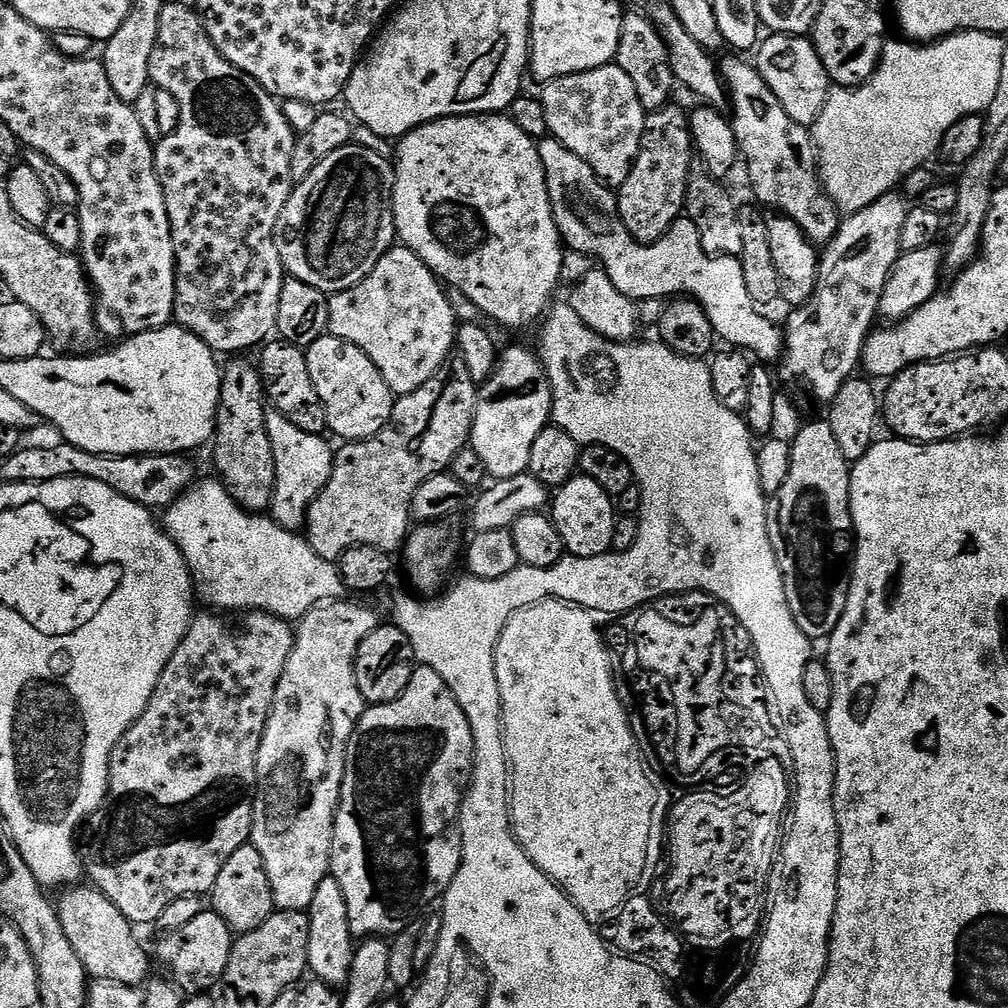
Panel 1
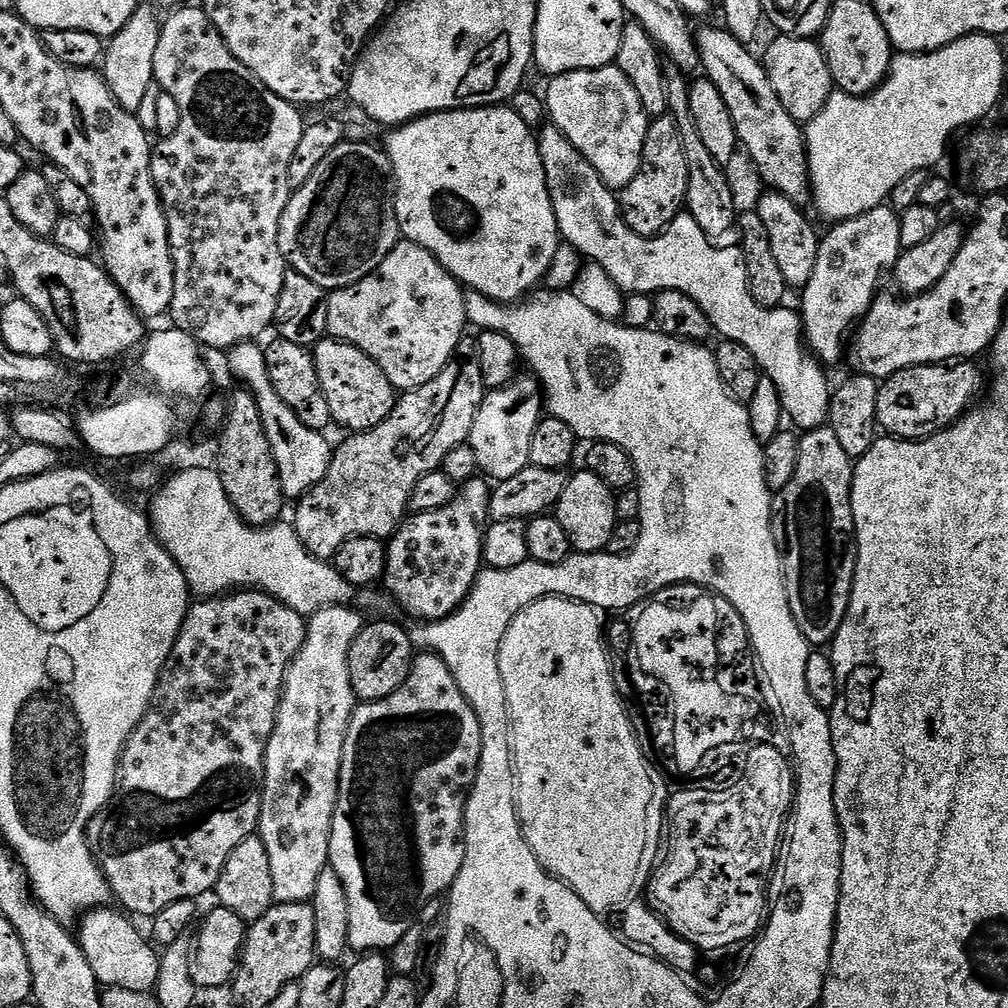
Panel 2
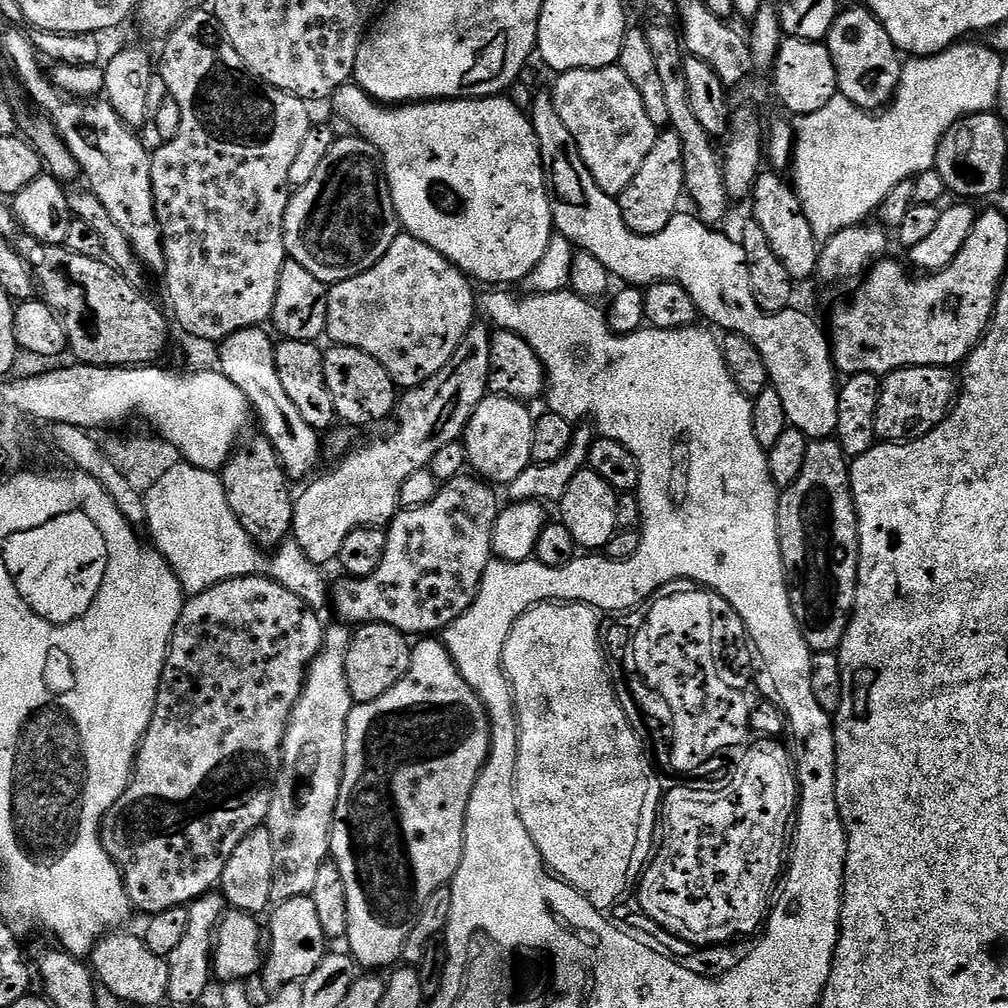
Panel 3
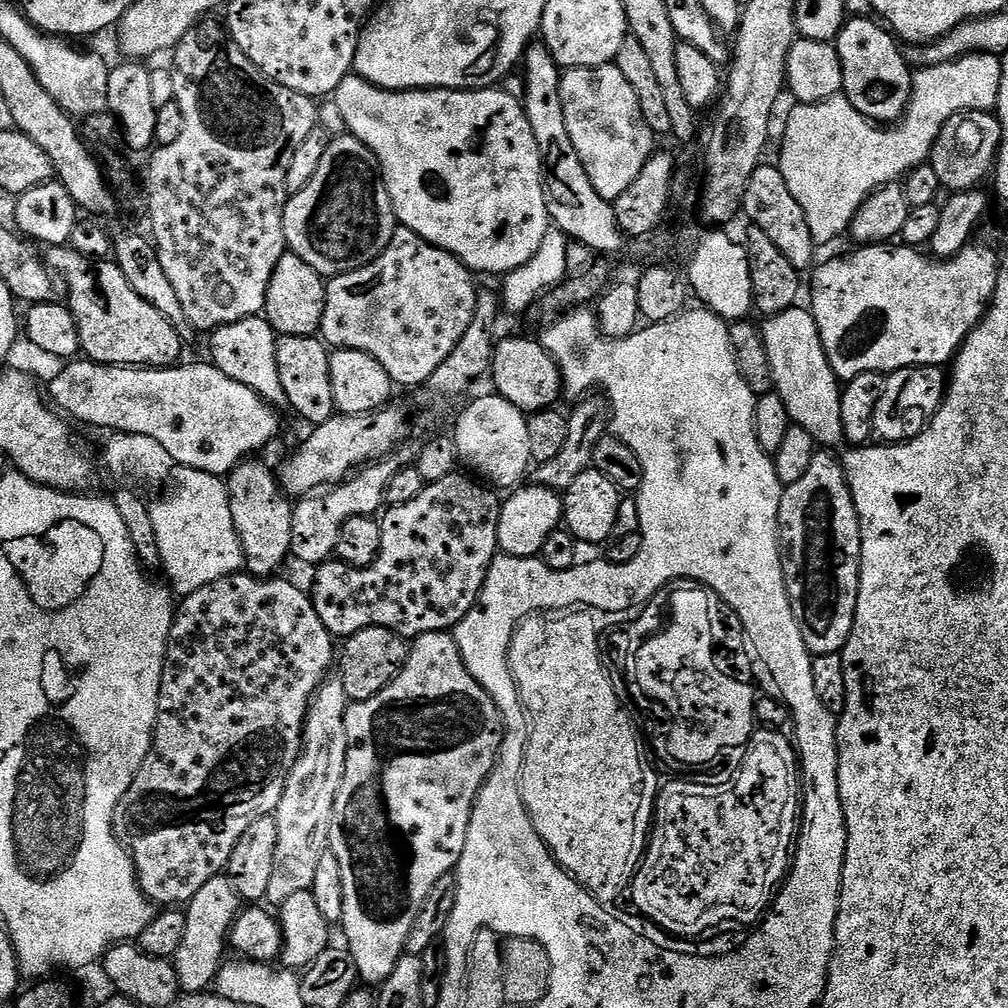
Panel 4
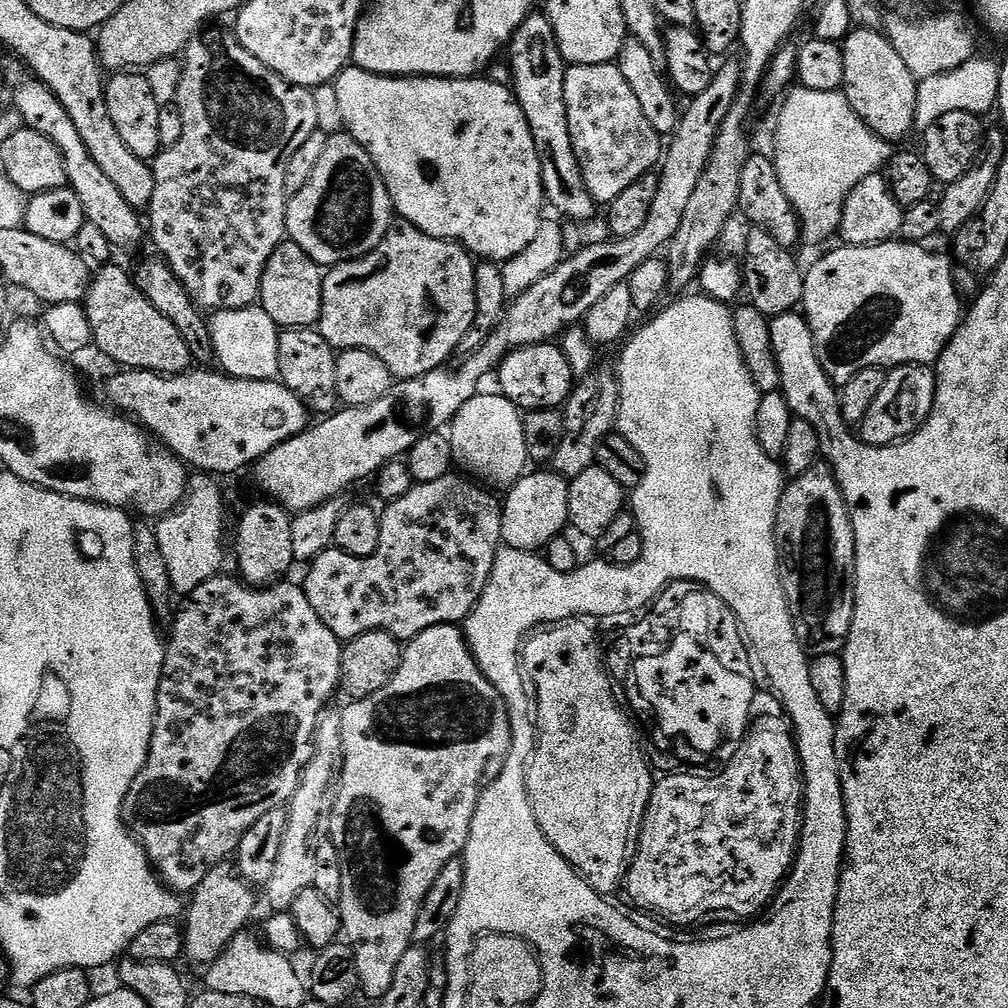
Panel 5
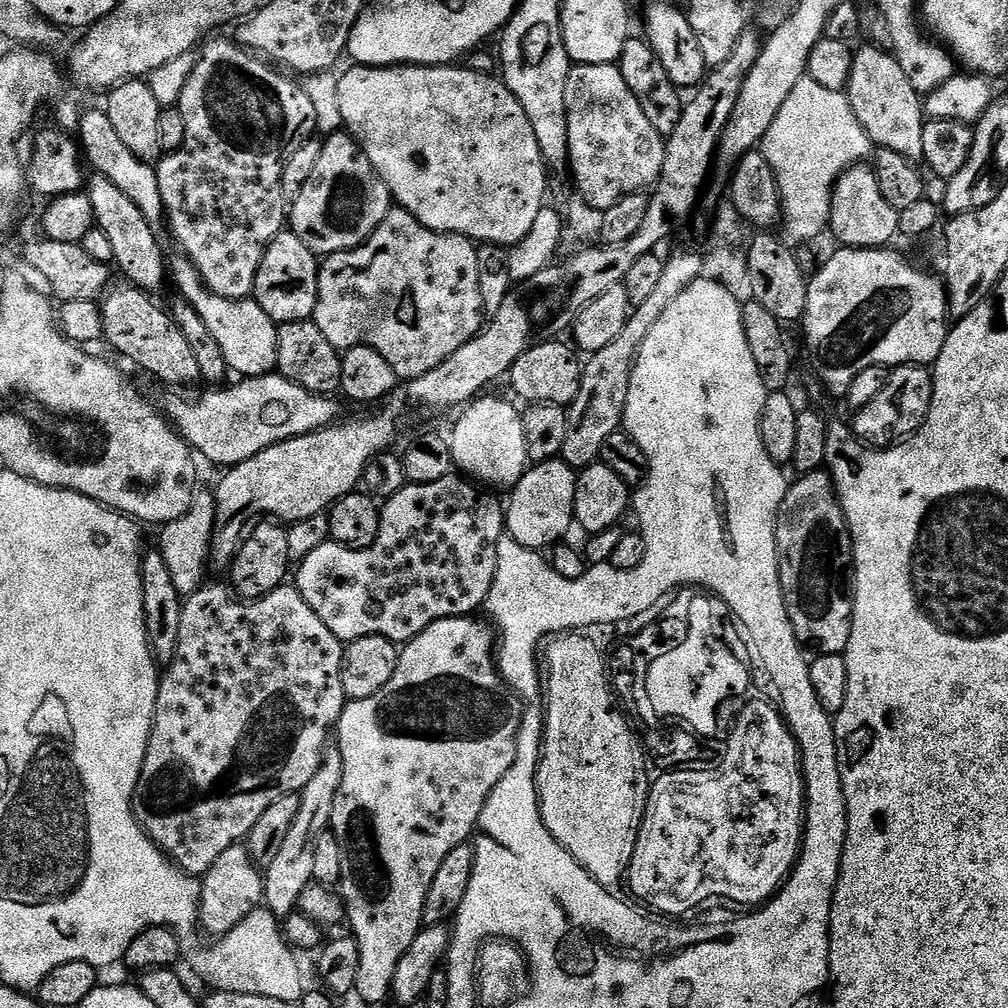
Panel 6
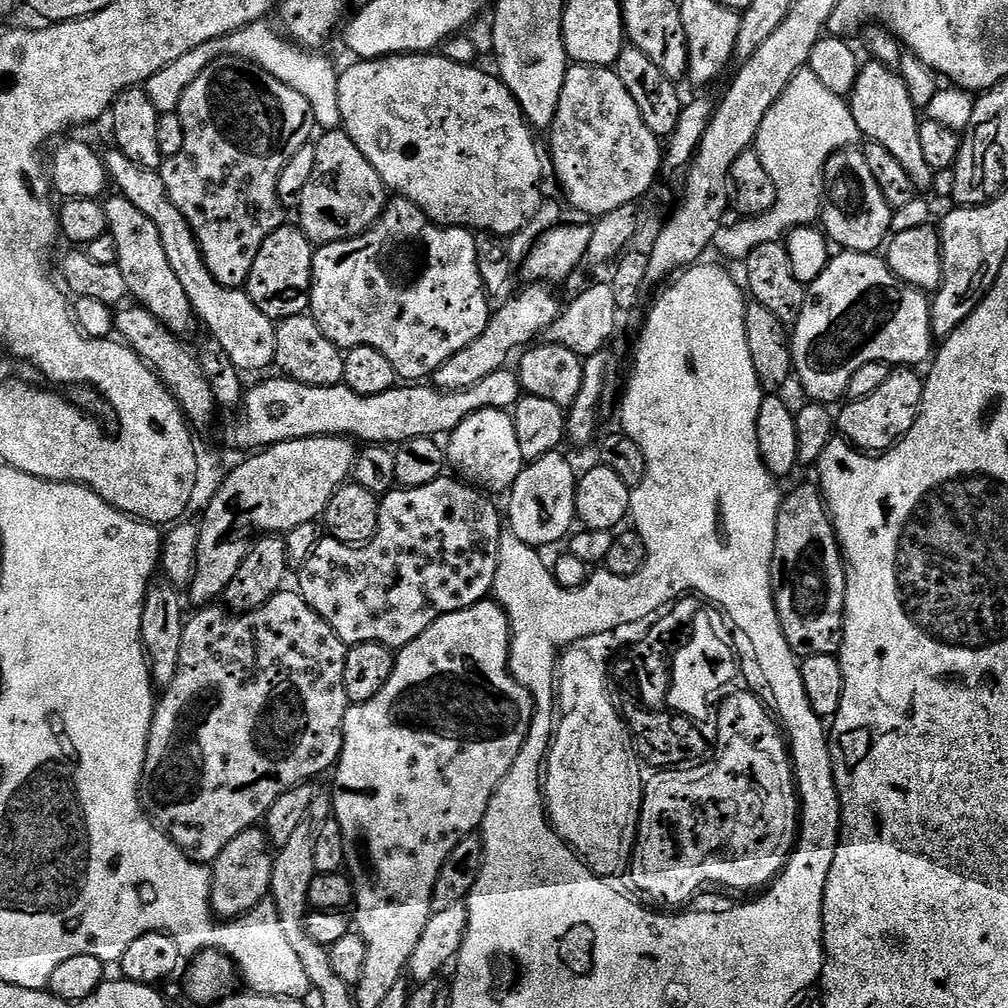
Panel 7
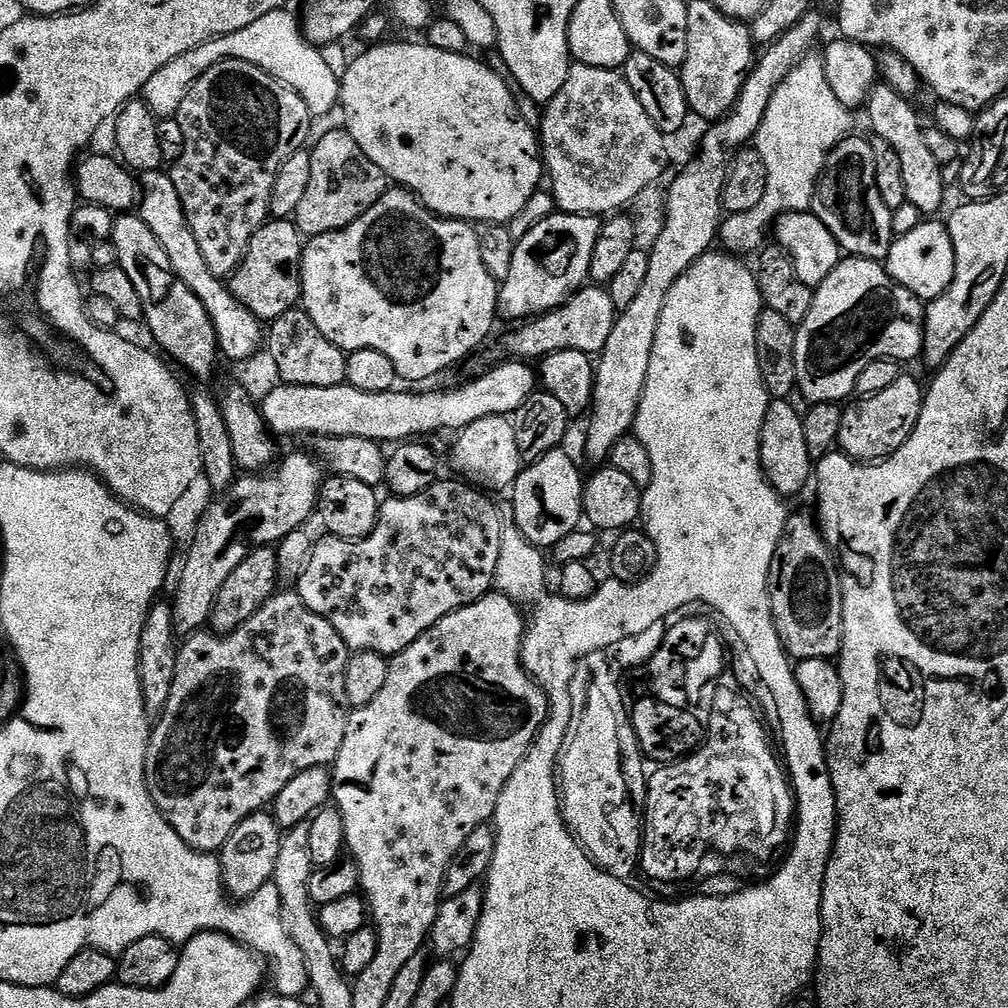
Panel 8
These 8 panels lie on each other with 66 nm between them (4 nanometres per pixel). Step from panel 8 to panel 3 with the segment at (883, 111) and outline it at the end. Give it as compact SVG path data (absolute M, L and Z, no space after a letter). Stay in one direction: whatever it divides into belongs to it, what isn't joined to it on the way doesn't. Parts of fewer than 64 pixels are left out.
M857 6L841 11L828 31L826 43L834 62L839 95L865 110L880 110L891 104L896 87L900 85L902 53L867 7Z

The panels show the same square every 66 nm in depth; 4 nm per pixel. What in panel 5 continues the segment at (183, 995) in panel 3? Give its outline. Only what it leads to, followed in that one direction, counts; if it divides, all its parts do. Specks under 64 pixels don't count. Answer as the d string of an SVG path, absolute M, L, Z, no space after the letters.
M227 863L218 864L209 870L206 878L190 893L186 904L188 921L183 921L184 934L183 959L192 964L211 966L224 953L234 937L241 935L252 916L252 907L256 904L253 889Z

